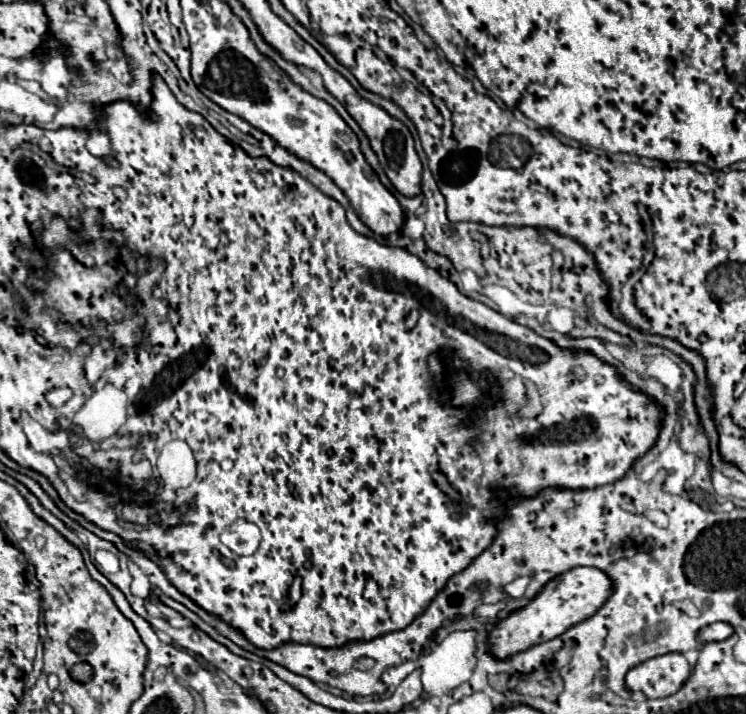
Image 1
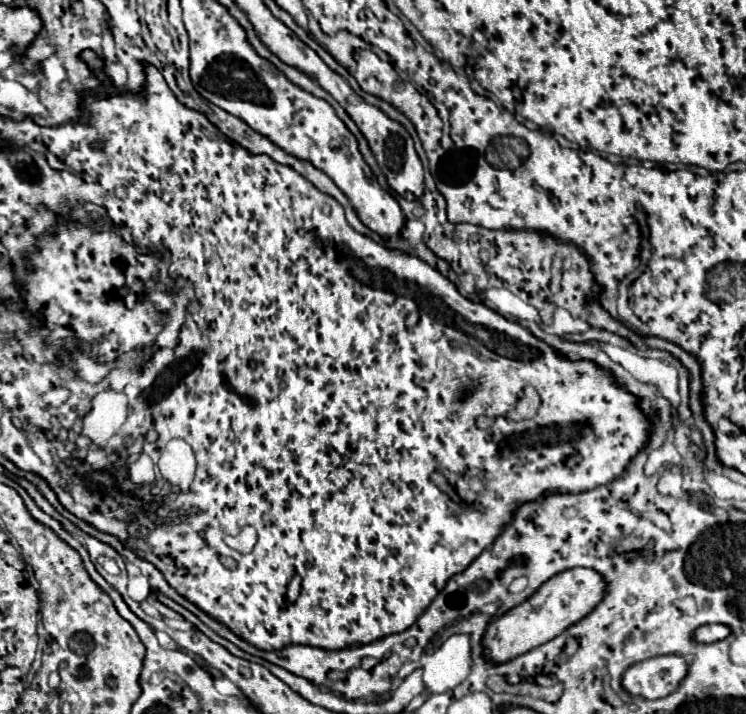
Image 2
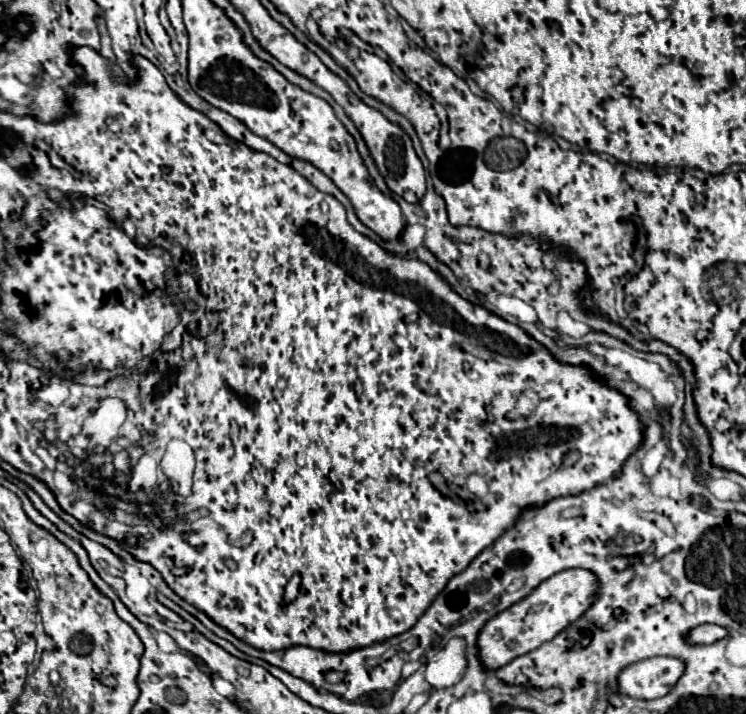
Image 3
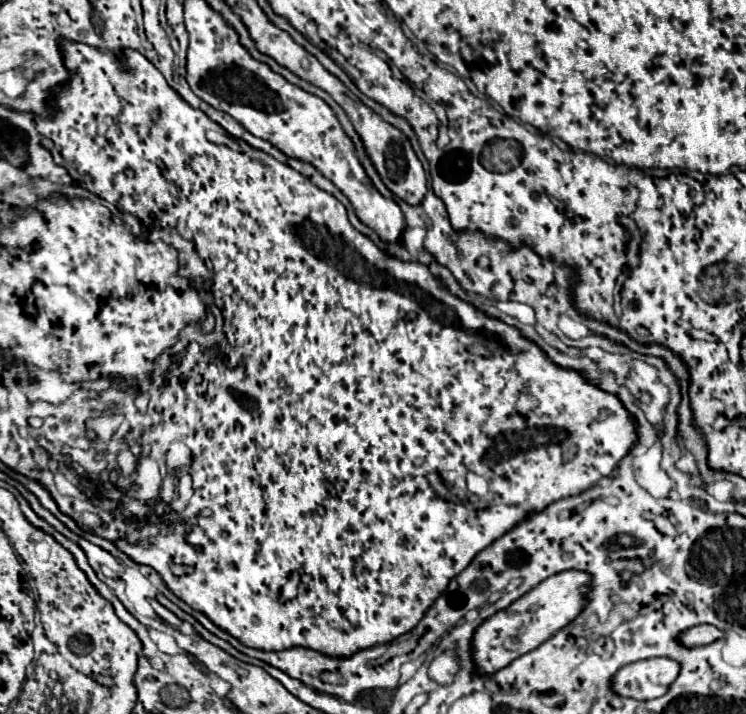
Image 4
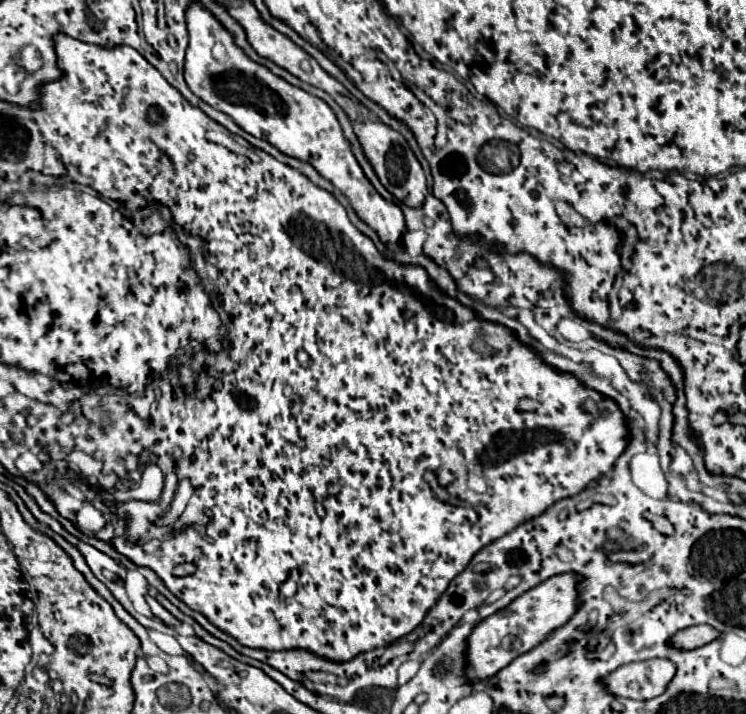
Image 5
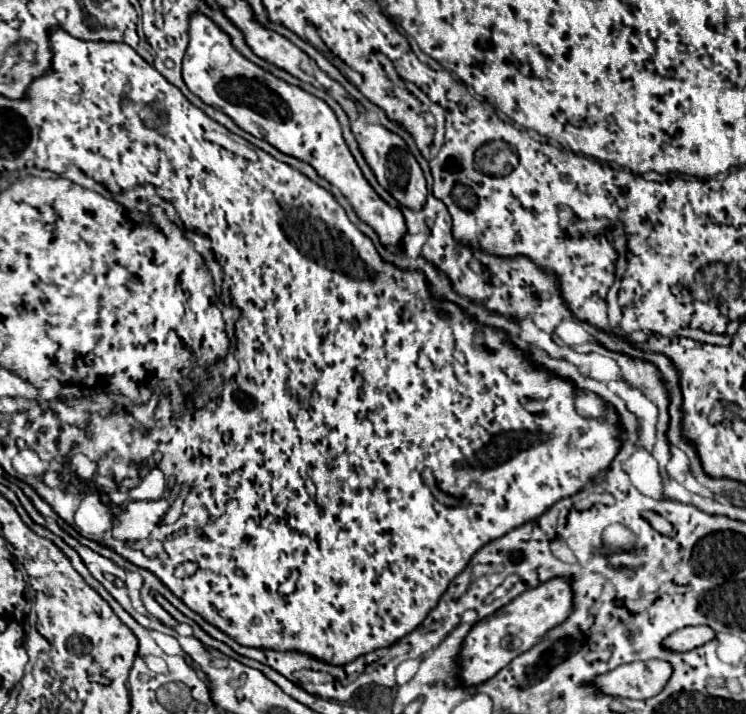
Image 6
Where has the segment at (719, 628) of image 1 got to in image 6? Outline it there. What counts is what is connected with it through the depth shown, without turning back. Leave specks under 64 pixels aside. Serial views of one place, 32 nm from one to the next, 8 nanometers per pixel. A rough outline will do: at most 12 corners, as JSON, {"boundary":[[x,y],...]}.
{"boundary":[[688,626],[668,636],[664,646],[688,652],[714,638],[710,626]]}

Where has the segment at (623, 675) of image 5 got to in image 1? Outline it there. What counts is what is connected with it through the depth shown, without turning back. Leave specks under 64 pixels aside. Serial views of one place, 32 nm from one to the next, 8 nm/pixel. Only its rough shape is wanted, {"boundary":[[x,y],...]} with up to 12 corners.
{"boundary":[[684,654],[656,656],[626,674],[648,698],[676,694],[690,678]]}

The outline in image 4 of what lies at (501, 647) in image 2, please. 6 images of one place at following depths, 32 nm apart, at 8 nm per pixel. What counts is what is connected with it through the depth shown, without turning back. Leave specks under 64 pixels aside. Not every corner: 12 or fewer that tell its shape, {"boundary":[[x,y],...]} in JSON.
{"boundary":[[546,578],[474,634],[492,674],[580,616],[592,578]]}

